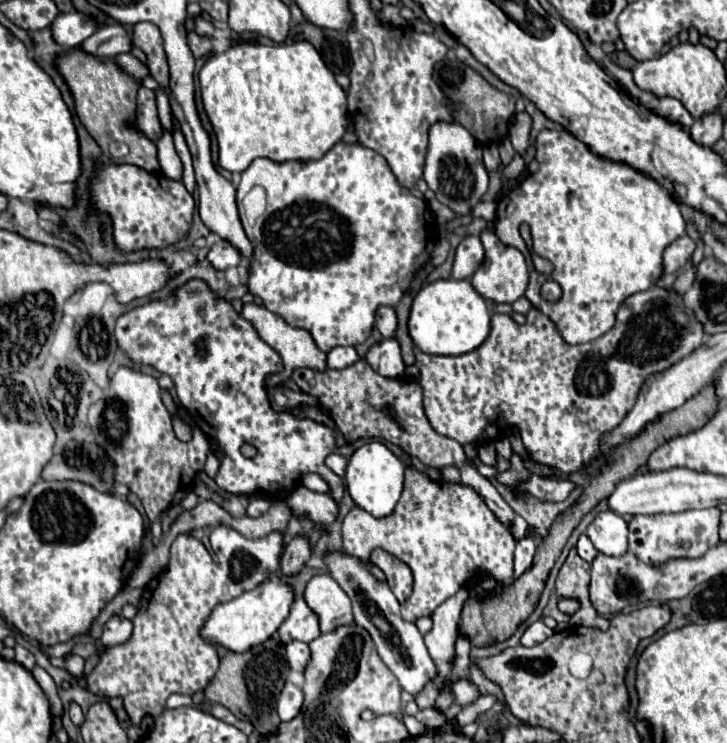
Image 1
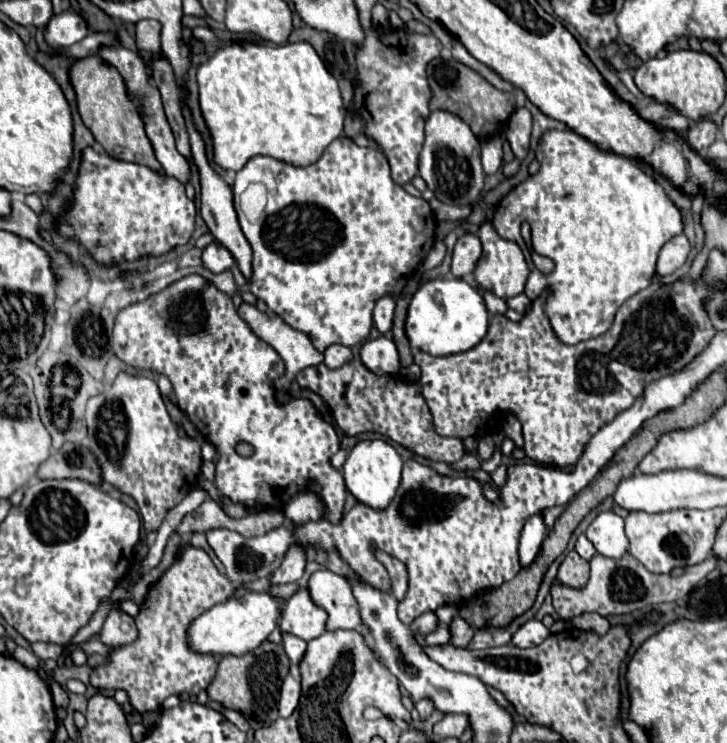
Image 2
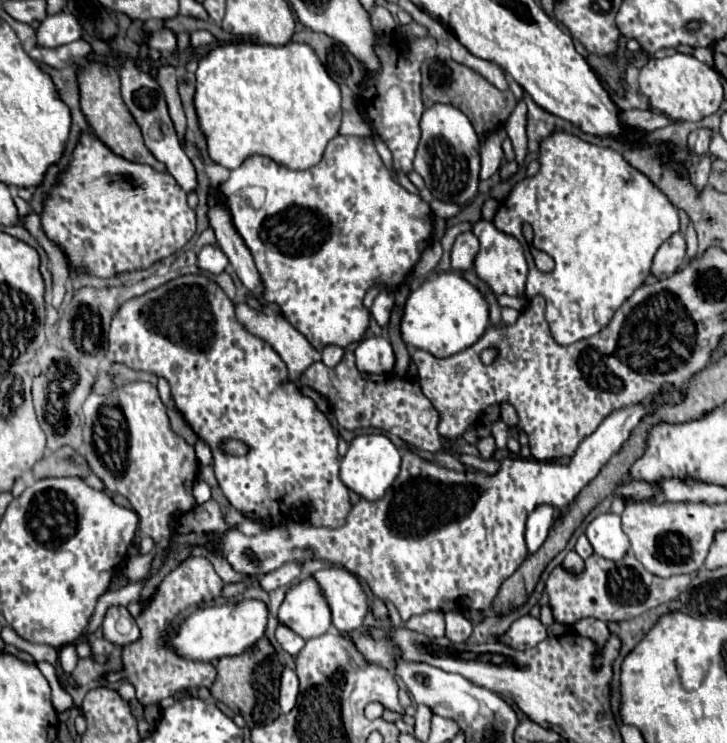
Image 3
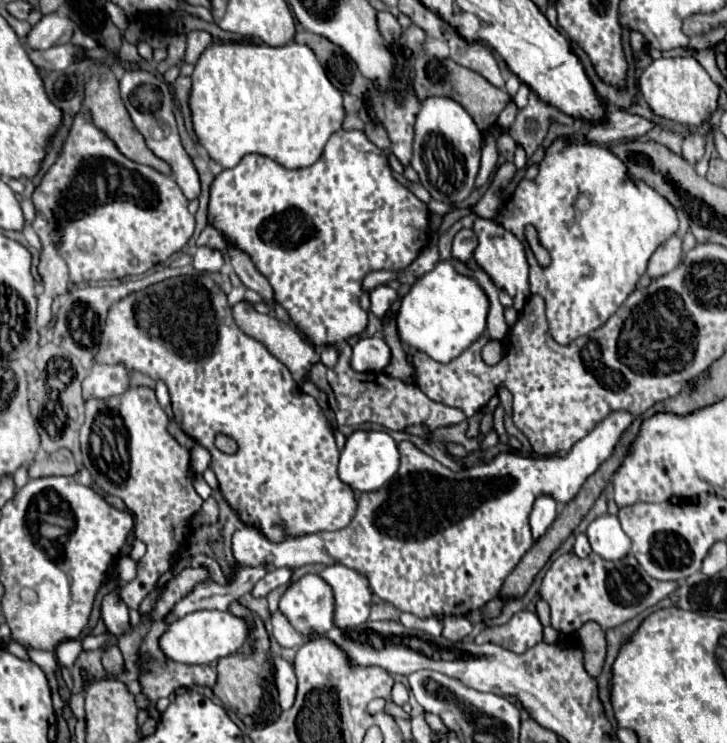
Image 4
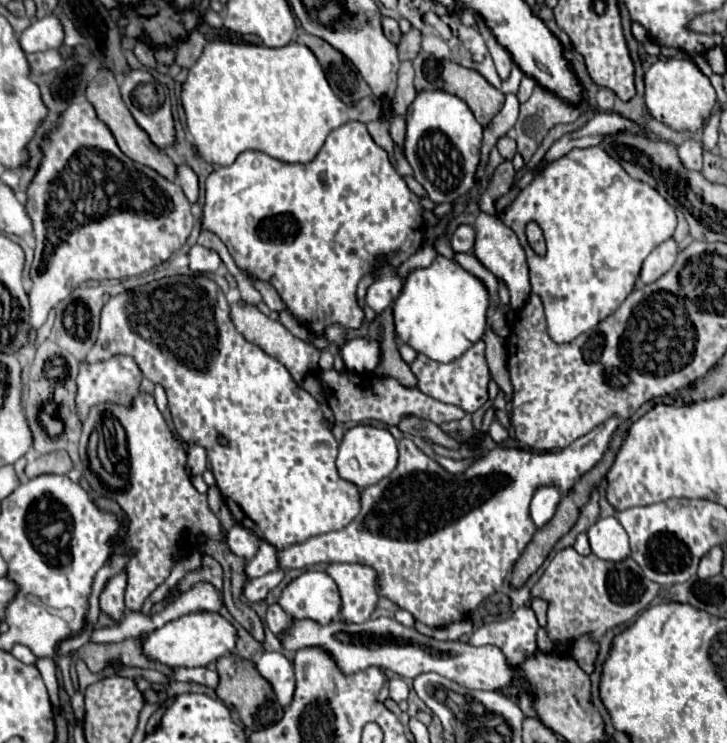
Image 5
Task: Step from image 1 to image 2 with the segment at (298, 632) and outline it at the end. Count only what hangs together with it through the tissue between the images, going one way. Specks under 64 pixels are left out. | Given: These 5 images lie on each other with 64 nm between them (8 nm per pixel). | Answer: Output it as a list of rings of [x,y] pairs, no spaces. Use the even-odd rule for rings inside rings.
[[[298,588],[286,600],[278,624],[282,632],[290,632],[302,640],[312,640],[326,632],[326,620],[326,610],[312,602],[308,588]]]

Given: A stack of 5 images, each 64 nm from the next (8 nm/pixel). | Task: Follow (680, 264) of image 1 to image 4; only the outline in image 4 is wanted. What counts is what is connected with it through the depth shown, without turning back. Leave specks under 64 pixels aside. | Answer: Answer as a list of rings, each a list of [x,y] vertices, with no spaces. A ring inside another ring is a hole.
[[[678,236],[668,238],[664,244],[656,248],[656,252],[648,260],[646,274],[656,280],[668,272],[672,272],[682,260],[682,240]]]

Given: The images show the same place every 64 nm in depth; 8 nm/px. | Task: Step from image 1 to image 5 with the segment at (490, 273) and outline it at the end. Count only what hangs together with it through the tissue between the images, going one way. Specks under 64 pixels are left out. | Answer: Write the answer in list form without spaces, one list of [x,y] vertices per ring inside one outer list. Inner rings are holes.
[[[480,212],[476,218],[476,244],[474,244],[474,254],[476,258],[500,280],[506,282],[508,290],[510,290],[510,308],[518,310],[522,308],[522,304],[528,300],[530,296],[530,282],[528,282],[528,264],[526,264],[526,256],[524,250],[518,242],[518,238],[514,236],[512,228],[508,228],[498,216]]]

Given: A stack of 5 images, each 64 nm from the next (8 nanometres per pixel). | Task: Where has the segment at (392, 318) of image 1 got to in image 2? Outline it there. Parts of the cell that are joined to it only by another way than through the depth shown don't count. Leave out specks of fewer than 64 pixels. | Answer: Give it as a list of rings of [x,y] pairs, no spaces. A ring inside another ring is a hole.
[[[382,296],[376,300],[374,306],[374,324],[376,328],[384,334],[392,328],[392,316],[394,316],[394,298],[392,296]]]

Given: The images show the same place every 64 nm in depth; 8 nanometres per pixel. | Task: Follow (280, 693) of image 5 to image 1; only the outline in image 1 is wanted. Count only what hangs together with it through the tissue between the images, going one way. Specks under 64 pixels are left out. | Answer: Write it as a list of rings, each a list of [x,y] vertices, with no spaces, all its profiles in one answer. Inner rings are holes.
[[[286,682],[286,686],[282,688],[282,694],[280,694],[280,700],[278,700],[278,716],[280,716],[280,720],[284,720],[284,722],[292,720],[300,712],[302,700],[304,700],[302,688],[292,684],[292,682]]]

